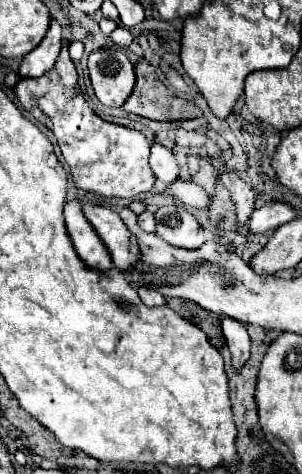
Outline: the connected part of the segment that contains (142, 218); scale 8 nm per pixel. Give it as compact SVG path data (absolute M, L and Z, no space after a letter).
M144 211L144 213L138 215L138 225L148 233L156 231L156 221L154 221L154 215L150 211Z

